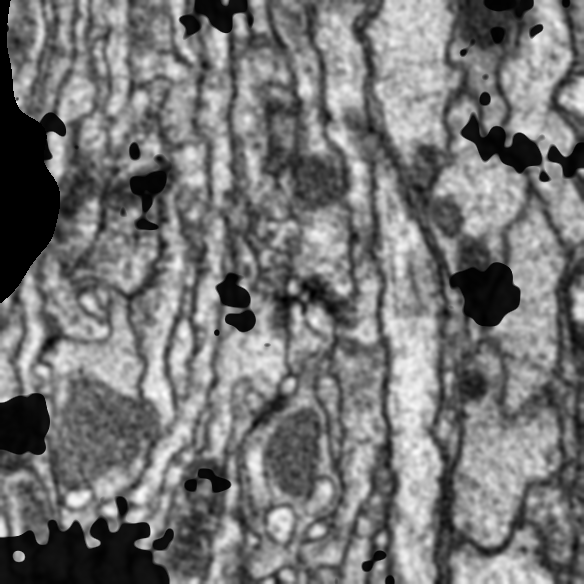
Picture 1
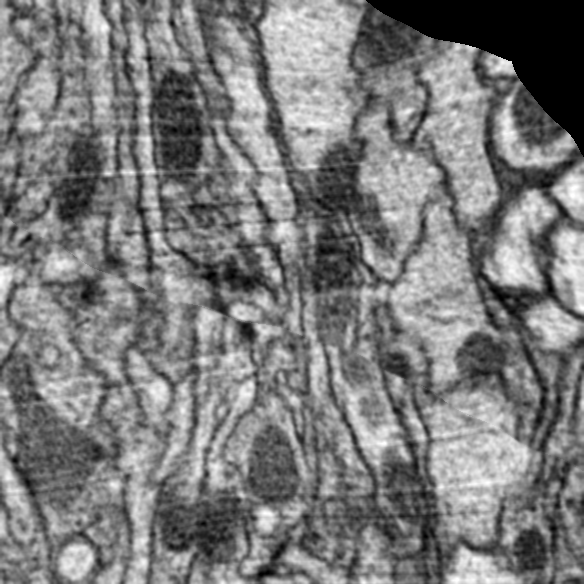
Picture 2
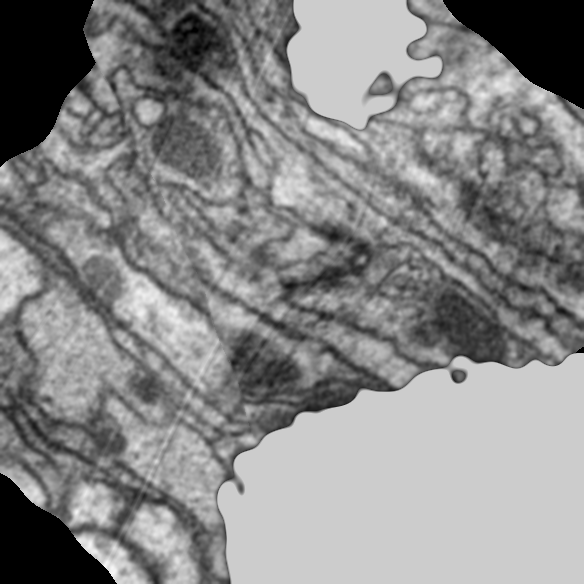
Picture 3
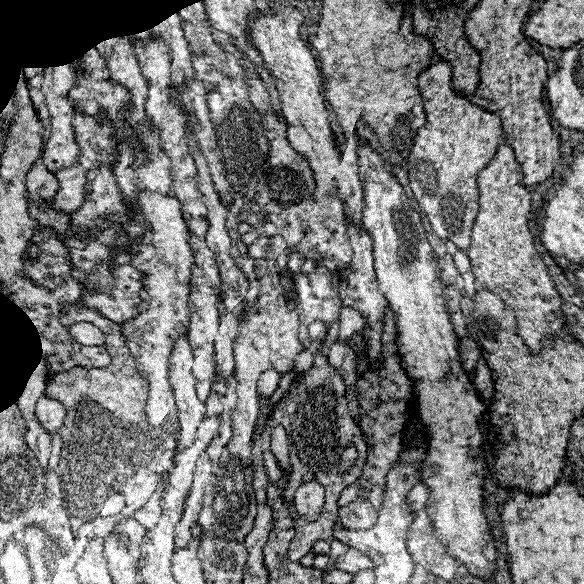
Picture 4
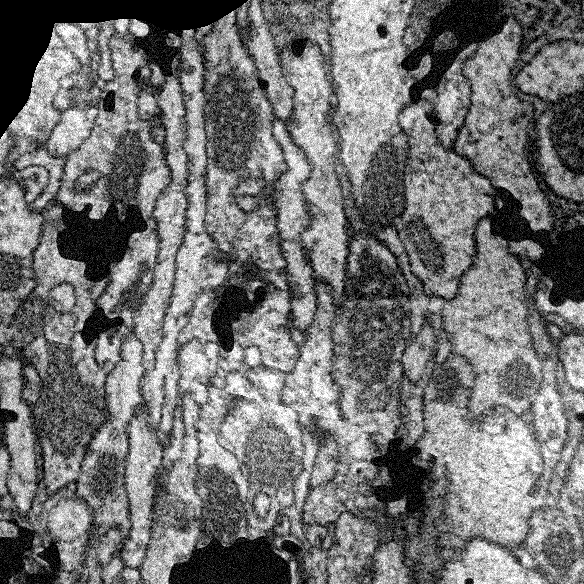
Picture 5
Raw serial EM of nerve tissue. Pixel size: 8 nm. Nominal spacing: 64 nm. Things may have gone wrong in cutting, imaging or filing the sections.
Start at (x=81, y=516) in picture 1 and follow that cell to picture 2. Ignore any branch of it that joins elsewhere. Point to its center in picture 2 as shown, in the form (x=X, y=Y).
(x=49, y=411)

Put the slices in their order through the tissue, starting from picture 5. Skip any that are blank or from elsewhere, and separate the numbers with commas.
5, 2, 3, 4, 1

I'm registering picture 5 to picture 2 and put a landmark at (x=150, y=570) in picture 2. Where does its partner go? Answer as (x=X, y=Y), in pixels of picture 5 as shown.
(x=148, y=545)

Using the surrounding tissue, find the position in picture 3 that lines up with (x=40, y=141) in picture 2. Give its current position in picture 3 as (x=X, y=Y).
(x=529, y=189)

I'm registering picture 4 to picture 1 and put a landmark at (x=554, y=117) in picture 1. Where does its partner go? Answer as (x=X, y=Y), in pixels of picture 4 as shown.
(x=525, y=48)

